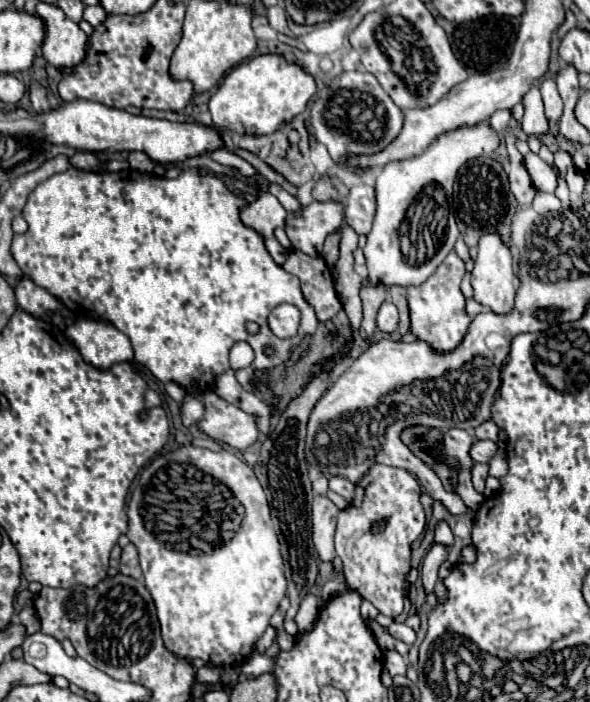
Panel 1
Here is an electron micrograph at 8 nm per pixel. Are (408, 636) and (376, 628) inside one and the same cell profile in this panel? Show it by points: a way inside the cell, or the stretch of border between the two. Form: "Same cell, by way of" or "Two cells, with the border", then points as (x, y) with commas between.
Two cells, with the border (387, 627), (389, 634), (393, 638), (402, 640), (407, 645), (407, 648), (409, 648)

